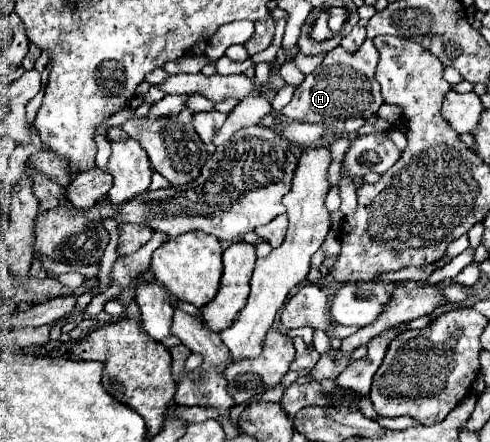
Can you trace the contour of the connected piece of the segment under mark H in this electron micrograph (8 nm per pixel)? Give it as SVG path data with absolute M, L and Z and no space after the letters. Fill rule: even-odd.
M365 39L355 53L349 53L343 47L335 47L327 55L351 55L349 71L345 73L345 63L341 59L327 57L313 73L305 75L305 81L295 89L291 103L285 105L281 113L301 123L321 123L325 125L325 135L341 137L345 119L351 117L369 119L383 105L379 83L375 81L375 65L379 61L379 53L375 51L373 43Z

